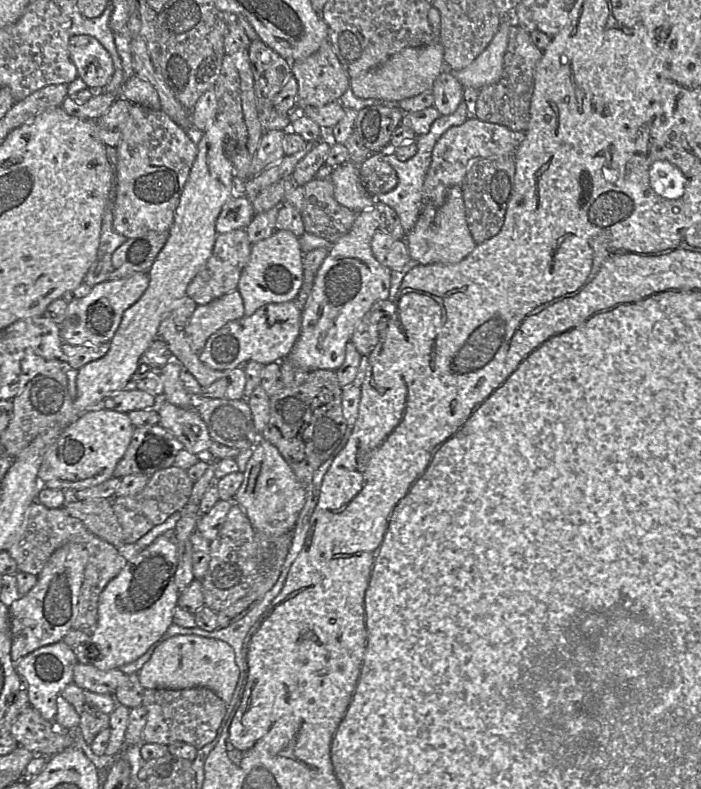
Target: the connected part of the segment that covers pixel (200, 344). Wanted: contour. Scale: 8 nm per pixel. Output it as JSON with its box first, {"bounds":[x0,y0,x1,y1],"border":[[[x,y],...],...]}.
{"bounds":[185,290,244,354],"border":[[[237,290],[206,305],[198,306],[185,326],[192,351],[199,354],[210,336],[227,323],[244,315],[243,299]]]}

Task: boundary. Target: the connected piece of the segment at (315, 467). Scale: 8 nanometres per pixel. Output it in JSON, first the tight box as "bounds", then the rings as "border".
{"bounds":[260,370,350,491],"border":[[[333,370],[308,372],[305,381],[297,386],[284,386],[277,394],[270,396],[270,416],[260,436],[274,445],[293,470],[303,489],[313,483],[316,491],[321,484],[332,459],[343,449],[350,435],[350,428],[343,416],[342,387]]]}

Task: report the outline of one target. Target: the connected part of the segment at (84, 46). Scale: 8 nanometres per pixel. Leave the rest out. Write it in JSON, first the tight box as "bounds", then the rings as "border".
{"bounds":[68,35,114,90],"border":[[[73,35],[68,44],[69,55],[80,78],[90,90],[104,88],[114,74],[111,55],[89,35]]]}

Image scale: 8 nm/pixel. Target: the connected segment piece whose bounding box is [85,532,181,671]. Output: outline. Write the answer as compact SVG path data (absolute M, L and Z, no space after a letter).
M167 532L164 535L159 536L153 543L148 547L143 549L136 557L131 559L125 567L120 571L120 573L114 577L103 589L98 600L98 622L95 630L90 634L92 644L98 649L98 656L93 660L93 663L85 663L87 665L93 665L100 670L111 670L119 669L119 667L131 663L132 661L138 659L144 653L146 653L149 648L155 644L167 631L167 629L173 624L173 613L177 607L177 600L180 595L180 590L178 589L175 581L176 571L180 561L181 555L181 545L178 544L174 537L173 532Z

